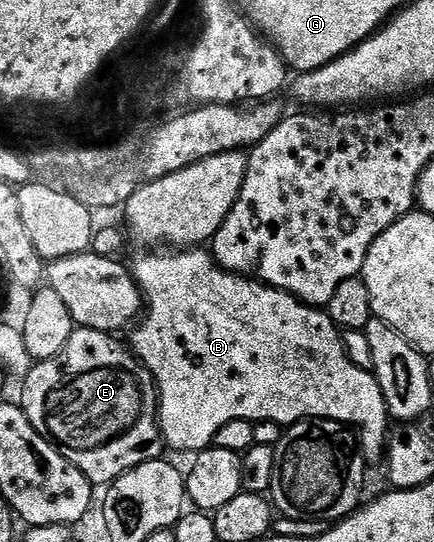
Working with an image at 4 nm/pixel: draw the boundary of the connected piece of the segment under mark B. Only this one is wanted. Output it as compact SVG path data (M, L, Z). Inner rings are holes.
M197 246L187 250L160 250L155 254L148 254L152 256L140 256L133 264L130 264L130 271L132 276L136 280L136 285L140 287L140 292L144 295L144 311L142 313L142 319L131 329L132 340L130 339L130 347L135 352L137 358L143 362L152 372L152 377L156 379L156 390L158 393L158 419L160 421L160 434L164 437L165 445L169 449L172 448L176 452L189 452L189 454L195 454L197 452L203 452L205 448L209 447L215 441L218 430L222 430L222 426L226 426L226 422L231 420L250 420L253 422L259 422L261 420L273 420L274 423L287 426L290 424L296 424L299 420L333 420L339 424L346 424L351 426L358 433L358 443L360 451L364 453L364 459L369 465L376 464L385 459L386 456L386 441L388 439L388 433L390 431L390 417L388 415L388 407L384 401L384 395L382 390L378 386L375 375L372 372L362 370L358 366L354 366L354 362L350 362L350 358L346 354L344 349L344 337L341 329L336 327L335 322L328 317L327 311L324 308L314 308L311 304L304 304L298 298L294 298L288 292L283 292L277 288L270 287L269 284L263 284L260 280L254 280L247 276L237 276L235 272L227 272L225 268L220 267L213 258L211 251L205 250L203 247Z

